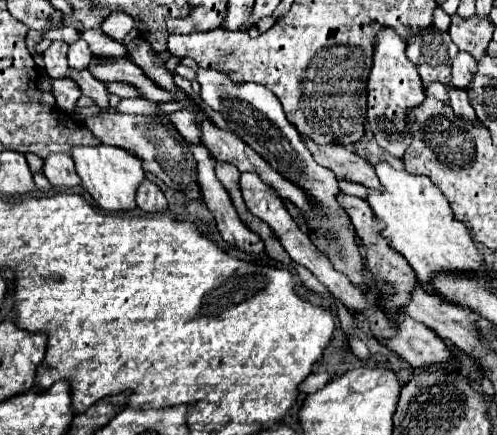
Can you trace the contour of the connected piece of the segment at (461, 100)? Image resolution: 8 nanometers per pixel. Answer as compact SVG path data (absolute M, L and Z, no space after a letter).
M449 89L451 93L451 109L457 117L463 117L465 121L471 121L473 125L479 125L477 117L475 117L475 111L471 109L471 103L469 103L469 97L465 91L459 91L459 89Z

